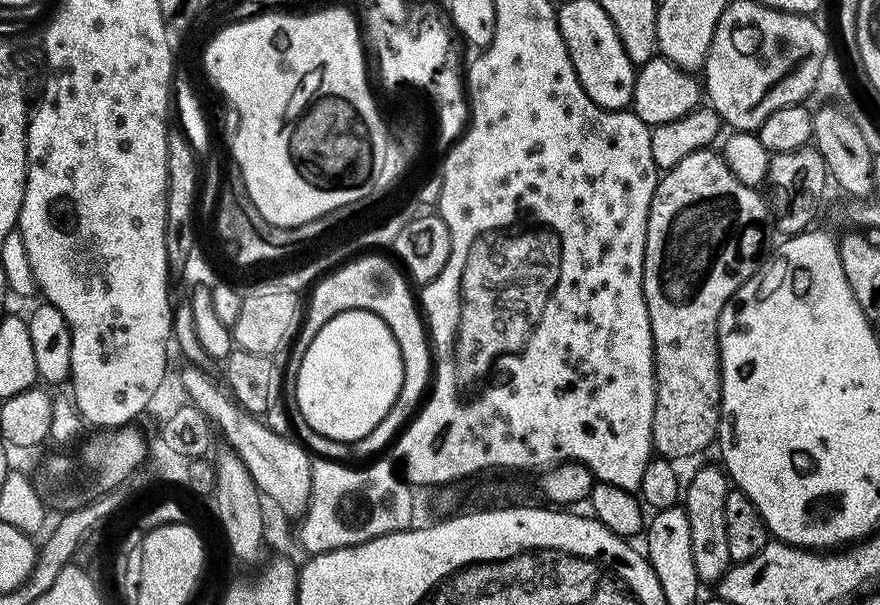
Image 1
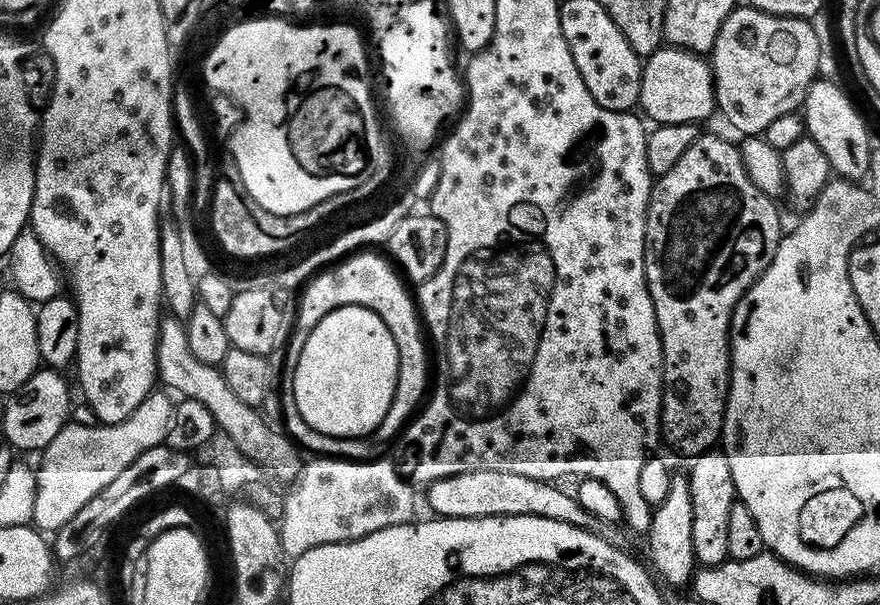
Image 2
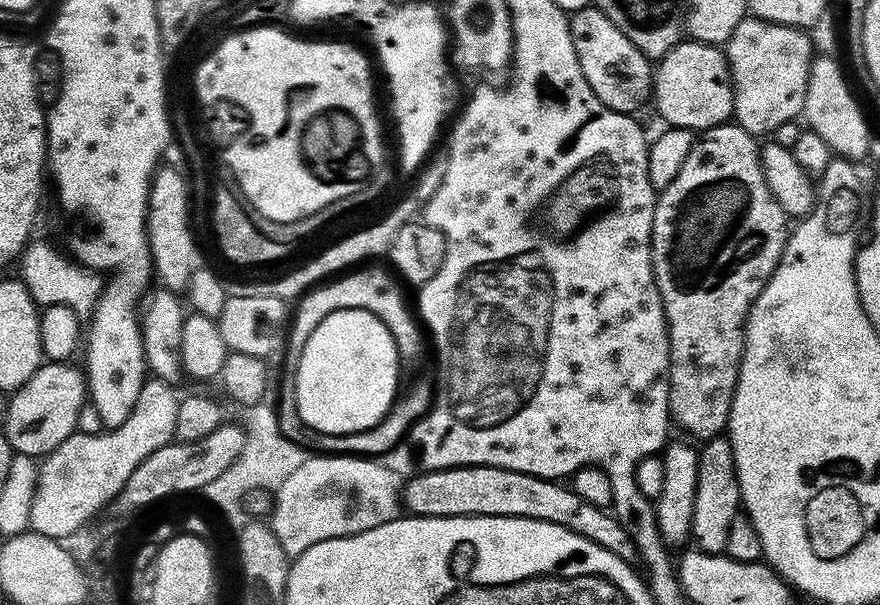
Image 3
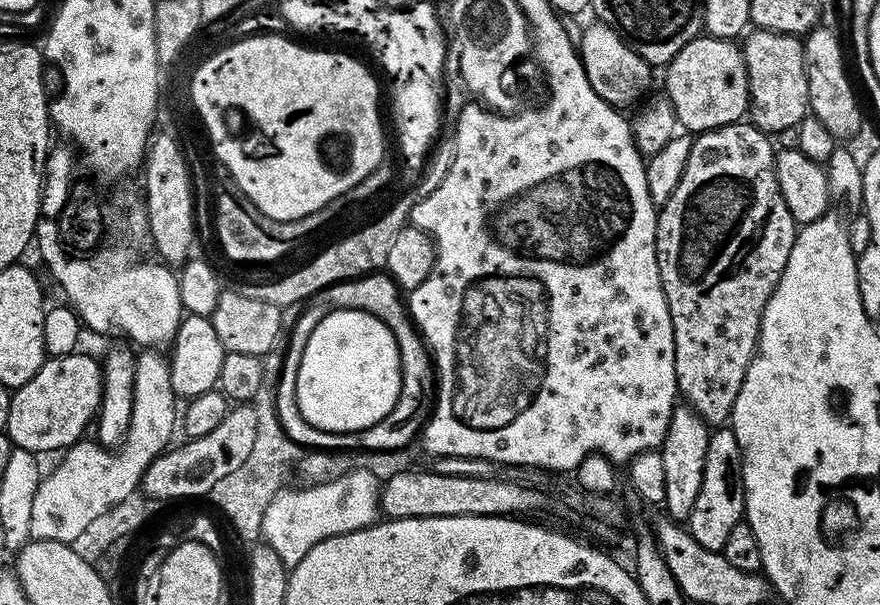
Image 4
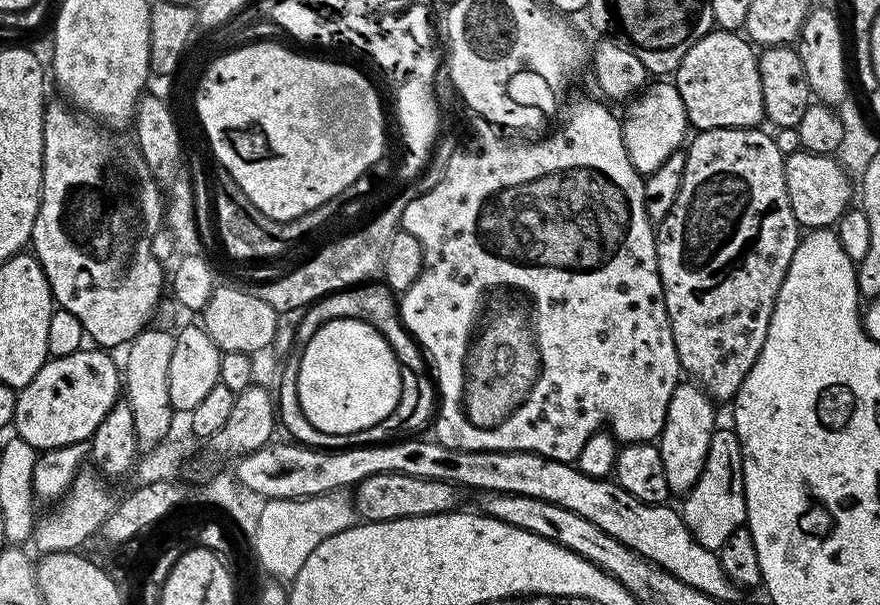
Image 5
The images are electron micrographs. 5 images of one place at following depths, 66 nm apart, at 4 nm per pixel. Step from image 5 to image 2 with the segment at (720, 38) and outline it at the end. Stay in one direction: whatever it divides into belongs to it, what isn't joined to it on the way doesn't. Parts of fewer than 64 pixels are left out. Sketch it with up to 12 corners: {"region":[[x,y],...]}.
{"region":[[662,46],[643,61],[639,107],[653,125],[717,111],[712,65]]}

